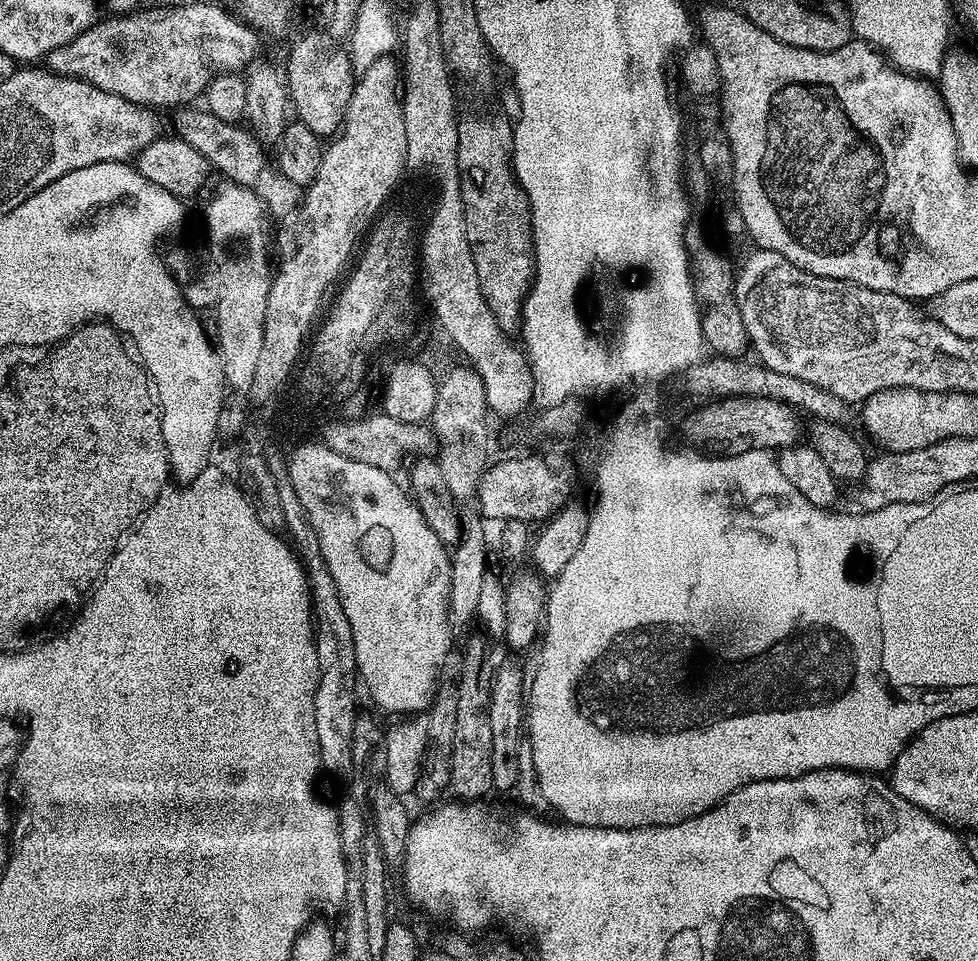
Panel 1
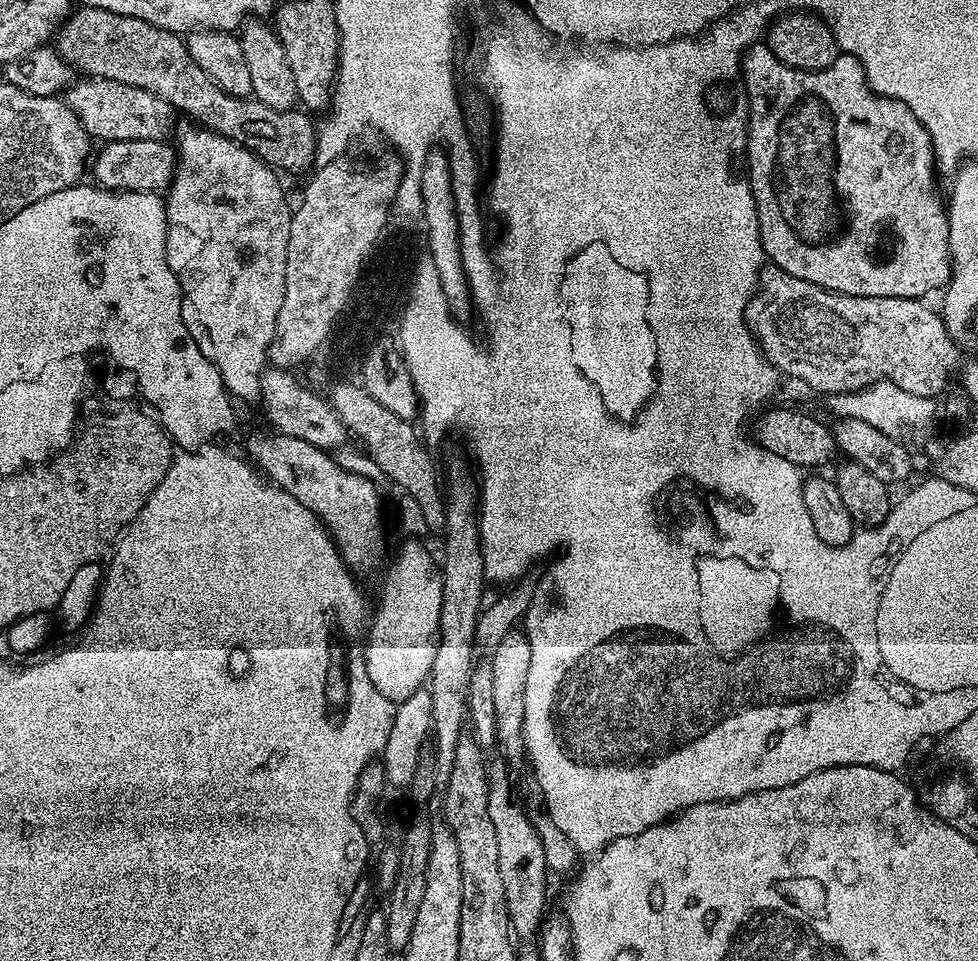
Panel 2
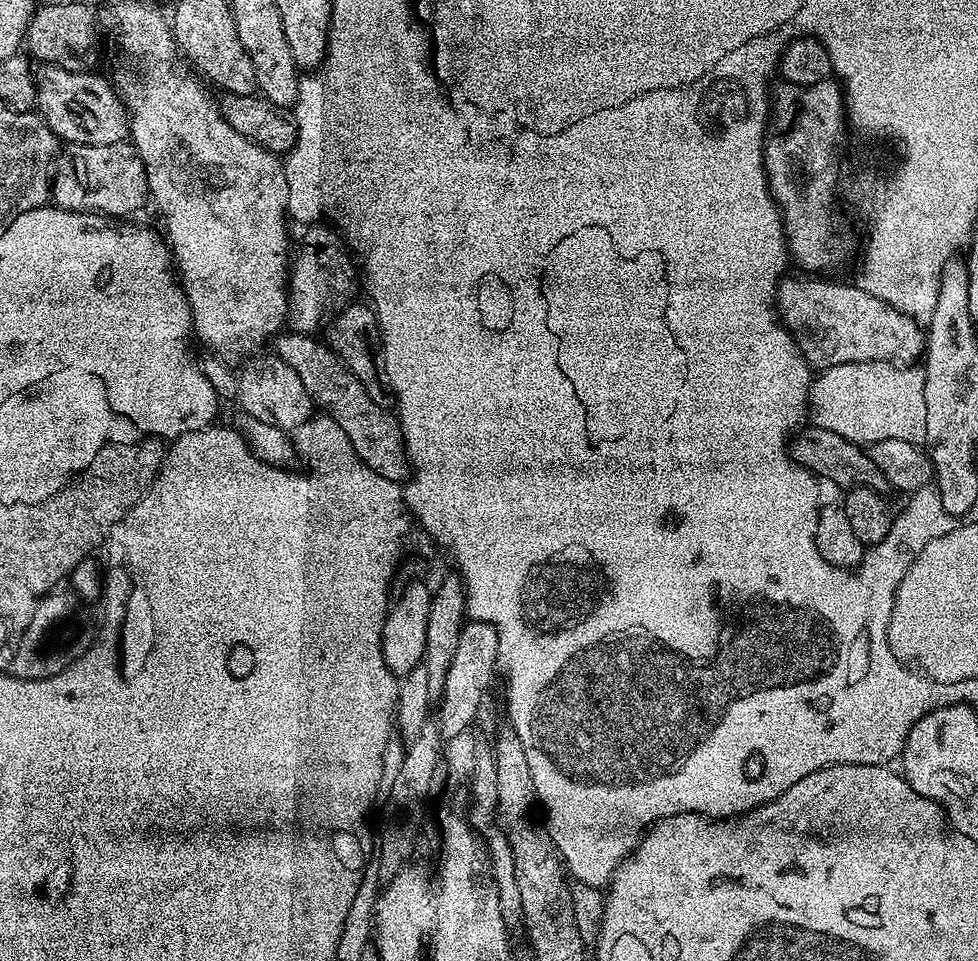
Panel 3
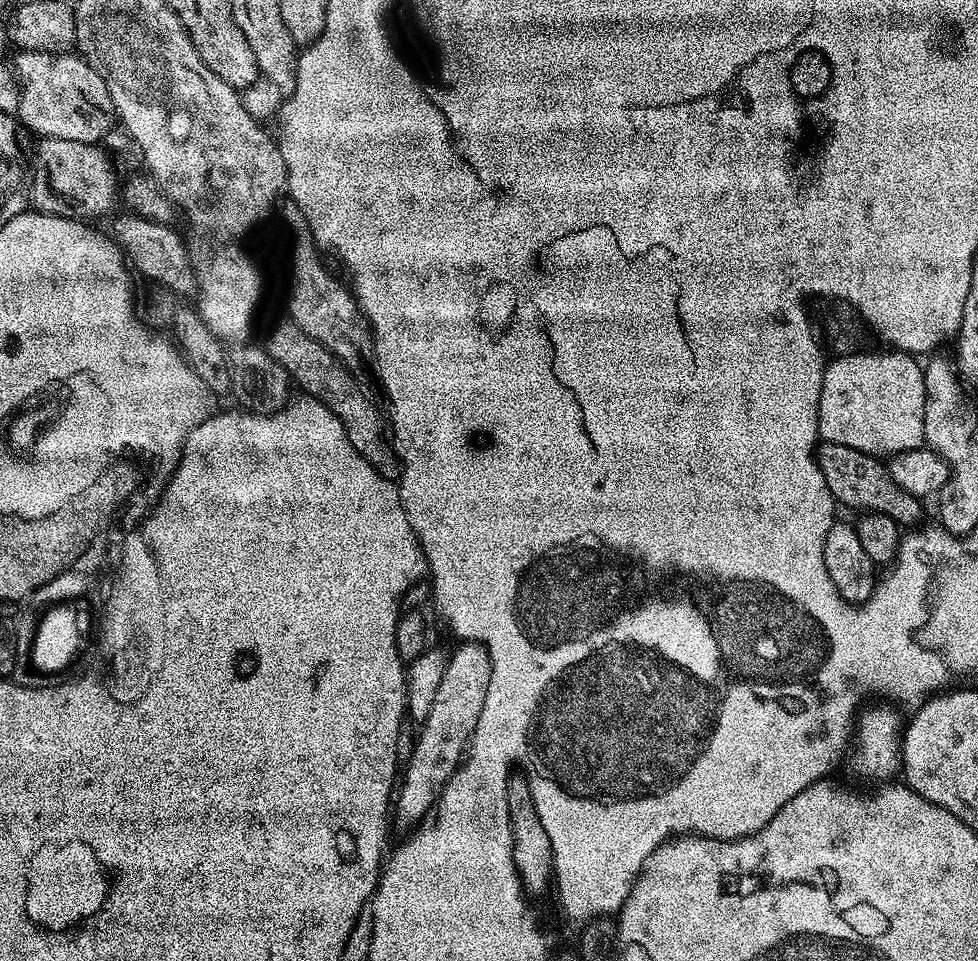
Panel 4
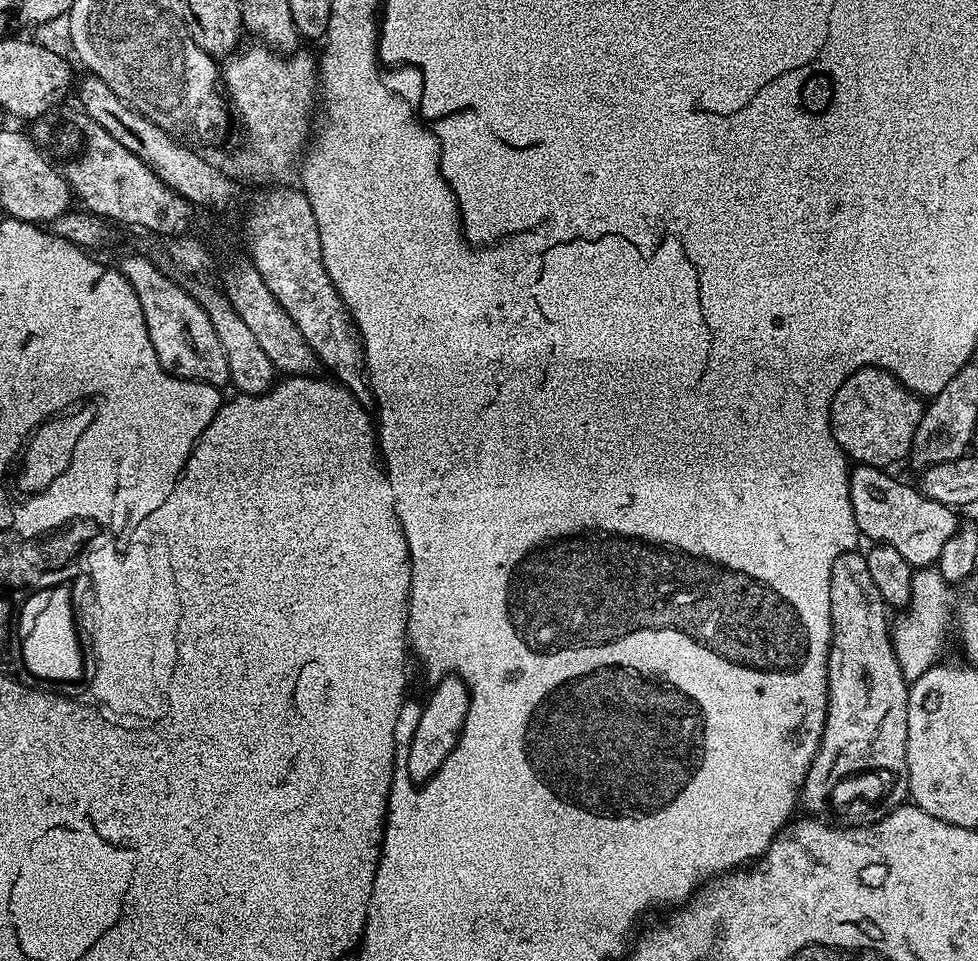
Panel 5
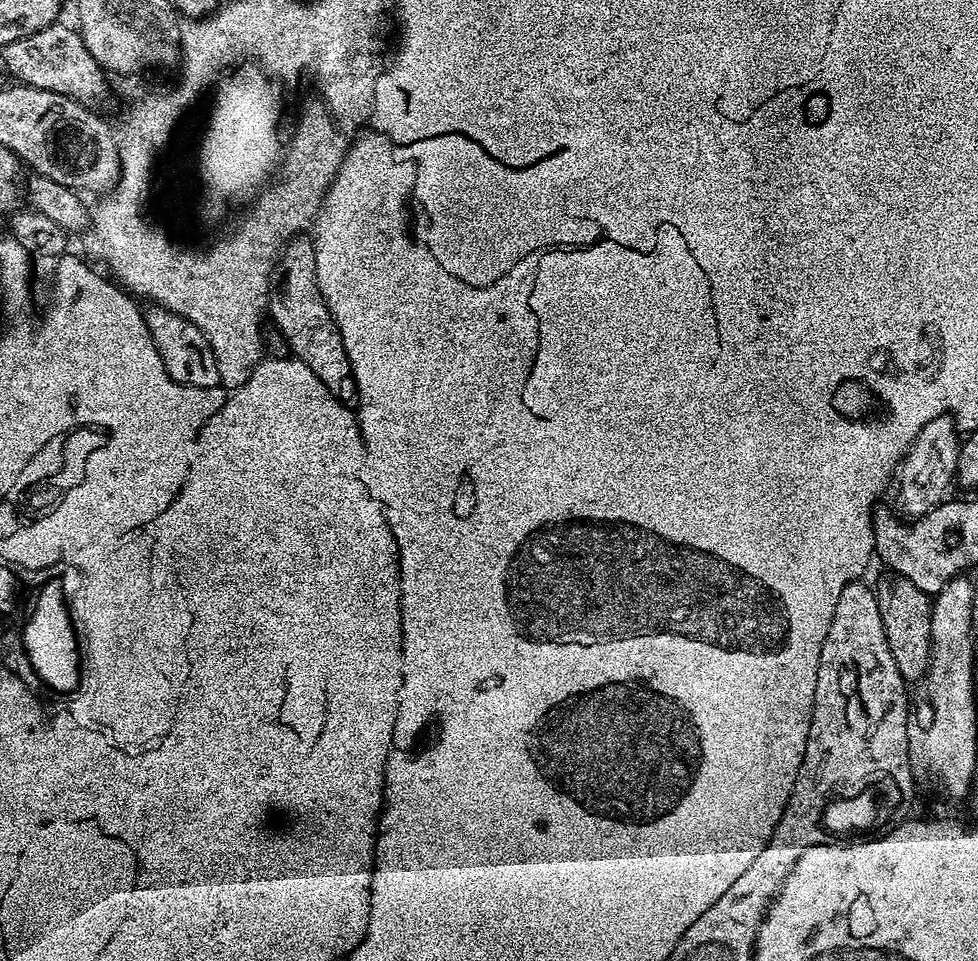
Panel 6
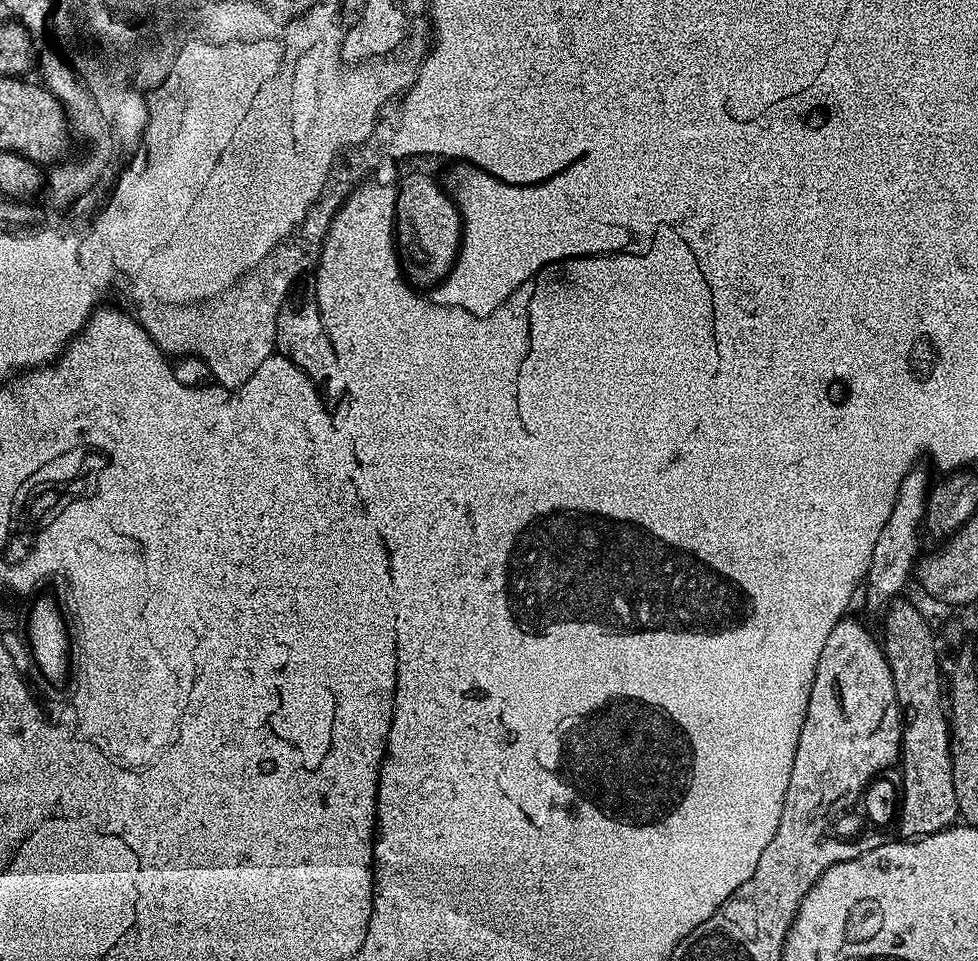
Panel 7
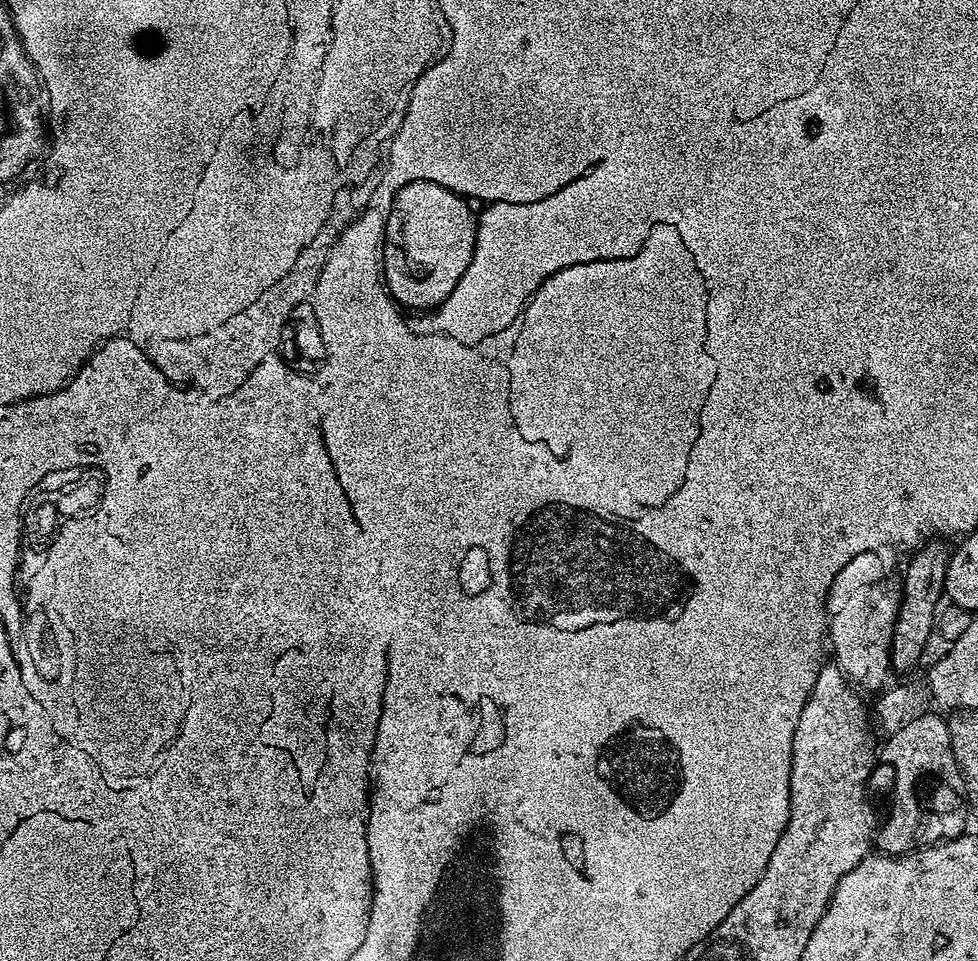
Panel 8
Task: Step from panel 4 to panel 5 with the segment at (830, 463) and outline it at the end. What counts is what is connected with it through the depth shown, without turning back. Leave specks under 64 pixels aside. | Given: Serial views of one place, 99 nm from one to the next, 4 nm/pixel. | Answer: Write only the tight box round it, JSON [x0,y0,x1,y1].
[848,463,958,569]

